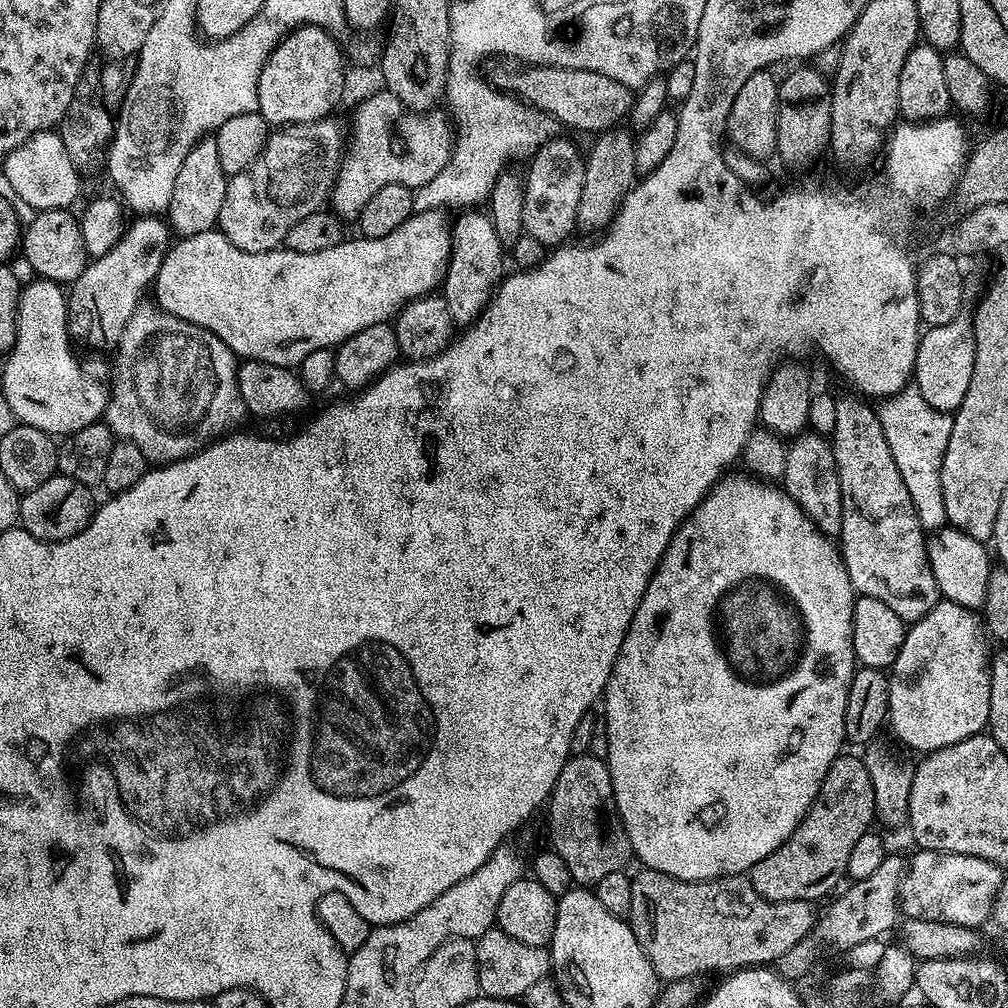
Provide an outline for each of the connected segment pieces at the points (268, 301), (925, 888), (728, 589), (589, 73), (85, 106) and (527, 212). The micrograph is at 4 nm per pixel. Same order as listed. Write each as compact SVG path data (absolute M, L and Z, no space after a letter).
M444 208L418 212L406 222L402 222L402 226L398 226L398 230L394 230L391 234L386 234L386 238L370 238L369 240L346 238L341 244L334 246L330 250L318 250L318 254L298 254L287 250L250 254L249 252L238 250L238 246L231 244L219 230L185 236L181 243L184 245L181 246L180 252L173 251L170 256L170 264L173 264L176 269L173 272L168 272L169 270L161 271L155 281L155 303L163 308L164 311L174 314L186 322L197 324L206 330L210 330L218 338L222 338L222 342L226 342L226 346L231 352L236 353L237 357L244 360L261 360L263 364L273 364L279 368L299 366L308 354L323 348L335 349L343 340L349 340L354 334L358 334L358 330L366 330L366 326L389 323L411 300L417 300L420 296L435 293L443 285L444 275L448 269L448 261L452 258L452 228L450 227L450 216L448 220L447 215L449 213Z
M917 851L913 860L909 859L903 880L900 882L899 911L905 917L921 916L924 920L950 922L958 926L979 929L983 920L987 921L992 914L992 904L1002 883L1001 869L982 858L974 858L966 854L950 854L949 852Z
M725 474L721 476L713 488L710 489L708 495L701 500L699 506L688 516L685 516L676 533L672 535L672 541L666 546L666 550L660 559L660 565L656 567L656 572L650 578L650 582L638 602L638 610L634 610L630 630L626 630L622 650L614 662L612 673L606 682L602 697L602 705L604 704L602 723L608 735L608 758L606 763L614 786L616 813L619 814L620 821L624 823L624 829L632 843L635 859L637 861L640 859L644 868L652 868L655 872L672 876L676 880L717 880L719 876L738 876L747 873L755 864L762 862L762 858L766 858L766 854L774 854L774 850L778 850L778 846L782 846L782 842L786 842L786 838L790 838L790 834L794 834L794 830L810 810L810 806L826 778L826 770L830 770L832 763L842 754L843 748L840 747L845 747L846 698L850 690L852 676L856 673L858 667L854 646L852 645L852 619L854 618L857 593L850 582L850 574L846 570L844 557L841 556L839 547L824 535L824 531L800 509L798 502L794 502L794 498L790 498L783 487L777 486L767 479L757 478L752 474L745 474L746 476L732 475Z
M524 66L519 70L521 72L509 78L507 87L529 105L549 112L558 123L576 132L606 132L617 127L632 109L633 89L622 82L614 82L614 78L606 78L606 74L598 74L594 70L543 66Z
M89 62L78 78L78 86L74 86L74 98L70 98L70 106L66 106L66 114L58 125L62 146L66 146L66 154L70 154L70 162L81 174L96 172L99 168L101 171L105 167L108 150L112 147L114 116L104 105L104 99L100 97L101 90L100 65Z
M568 140L541 143L530 157L532 165L524 180L522 226L525 233L545 246L560 246L571 232L577 231L578 198L582 198L584 156Z

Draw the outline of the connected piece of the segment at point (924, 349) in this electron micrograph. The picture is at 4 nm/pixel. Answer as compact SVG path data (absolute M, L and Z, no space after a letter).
M964 314L956 316L954 322L946 322L946 326L928 328L921 335L916 351L914 387L934 410L952 414L962 406L962 398L966 390L970 390L970 374L974 374L975 349L972 321Z

